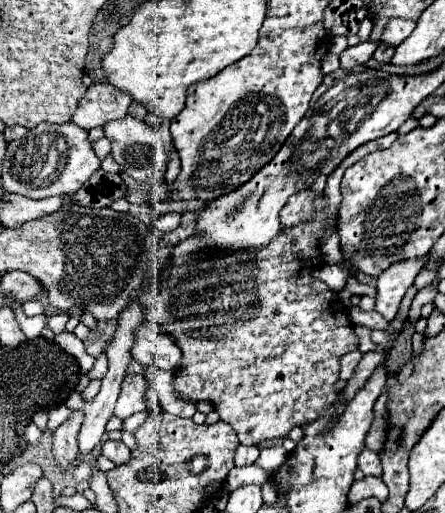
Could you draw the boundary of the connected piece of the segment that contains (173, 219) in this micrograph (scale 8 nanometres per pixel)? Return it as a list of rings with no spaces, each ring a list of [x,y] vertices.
[[[175,212],[163,214],[163,216],[159,216],[157,222],[155,222],[155,230],[157,230],[157,234],[161,236],[161,234],[165,234],[165,232],[177,228],[179,222],[181,222],[181,214],[175,214]]]

